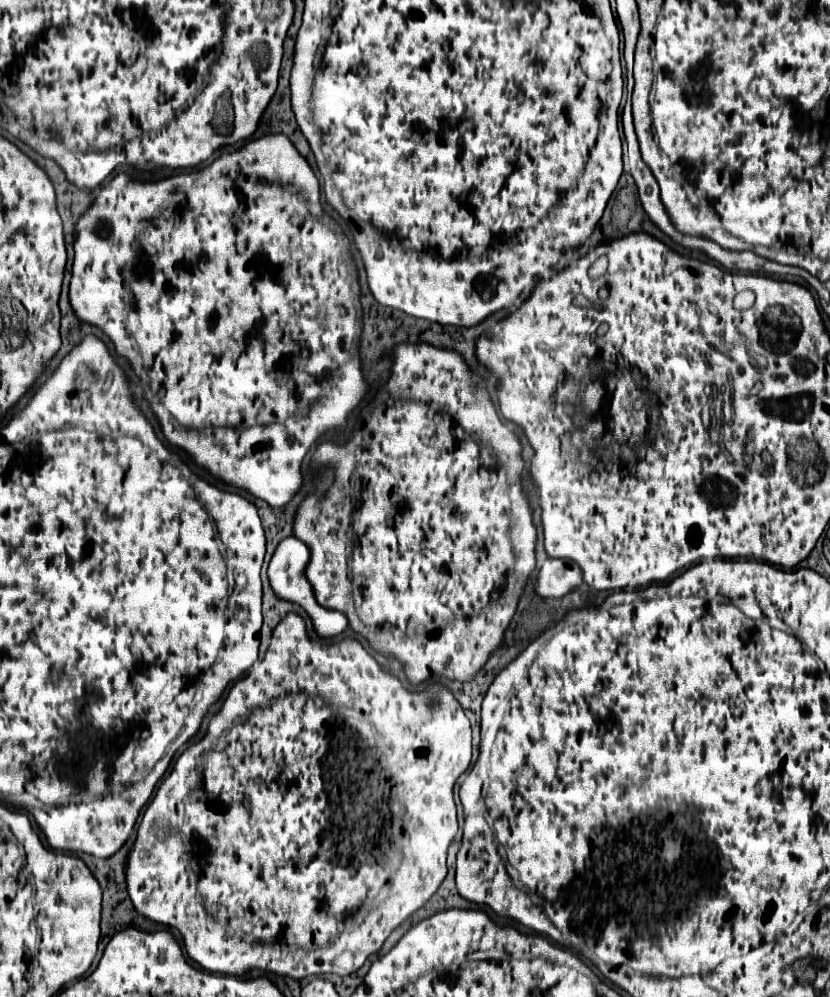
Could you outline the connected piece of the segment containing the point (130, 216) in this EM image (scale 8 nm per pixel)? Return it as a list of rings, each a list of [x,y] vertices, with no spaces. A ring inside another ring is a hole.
[[[270,134],[246,142],[240,150],[222,152],[210,166],[204,166],[202,170],[180,172],[178,176],[162,178],[158,182],[146,182],[120,172],[98,192],[74,228],[76,256],[70,280],[70,306],[76,318],[80,322],[98,326],[114,342],[116,354],[130,362],[134,374],[140,380],[140,386],[148,390],[148,396],[156,398],[160,404],[150,408],[168,444],[184,450],[194,460],[194,464],[206,470],[210,476],[264,500],[272,508],[284,508],[300,492],[304,484],[302,460],[306,458],[308,450],[326,432],[344,432],[350,414],[364,400],[370,388],[368,380],[364,378],[360,360],[362,308],[358,308],[352,298],[350,240],[342,226],[330,218],[324,208],[320,216],[314,210],[318,204],[316,200],[320,184],[310,168],[312,166],[308,160],[298,154],[286,134]],[[126,338],[130,338],[130,346],[126,346]],[[354,356],[356,364],[350,364]]]

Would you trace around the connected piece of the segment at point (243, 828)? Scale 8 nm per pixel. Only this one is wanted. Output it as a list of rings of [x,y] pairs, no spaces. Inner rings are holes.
[[[290,612],[272,632],[262,670],[252,670],[246,678],[236,680],[230,686],[220,710],[210,718],[206,734],[178,756],[154,800],[148,804],[126,862],[128,894],[142,916],[176,928],[182,936],[186,954],[208,972],[244,976],[250,970],[262,970],[294,980],[318,974],[354,974],[368,956],[382,948],[390,932],[422,908],[444,882],[446,850],[458,830],[454,784],[468,770],[470,756],[470,720],[444,684],[430,684],[422,692],[412,692],[402,686],[398,676],[388,674],[356,638],[346,636],[330,644],[314,642],[308,636],[304,618]]]

